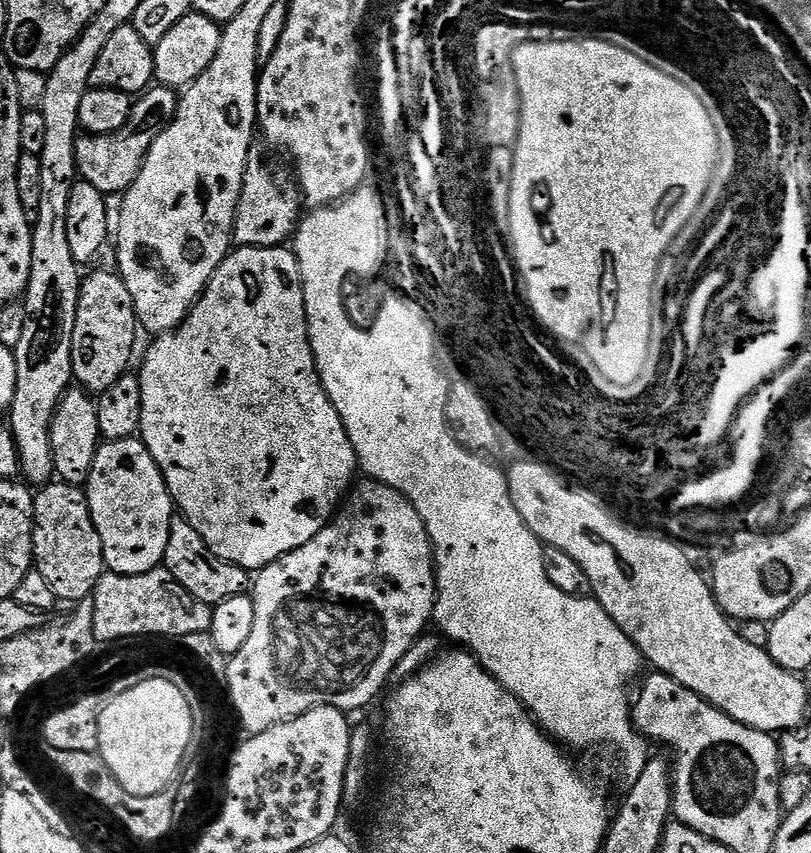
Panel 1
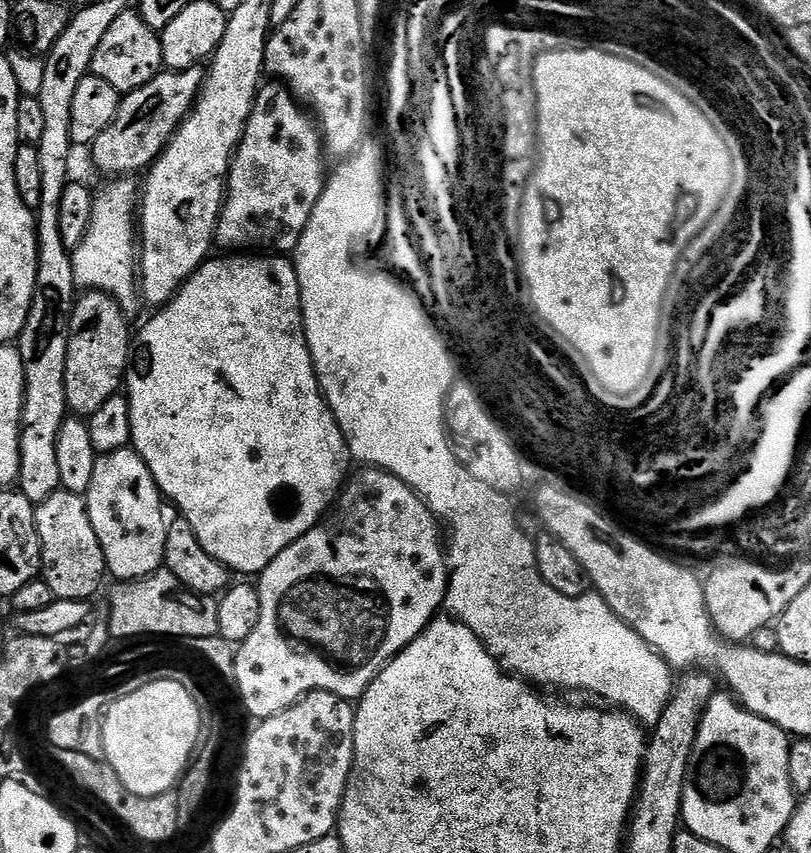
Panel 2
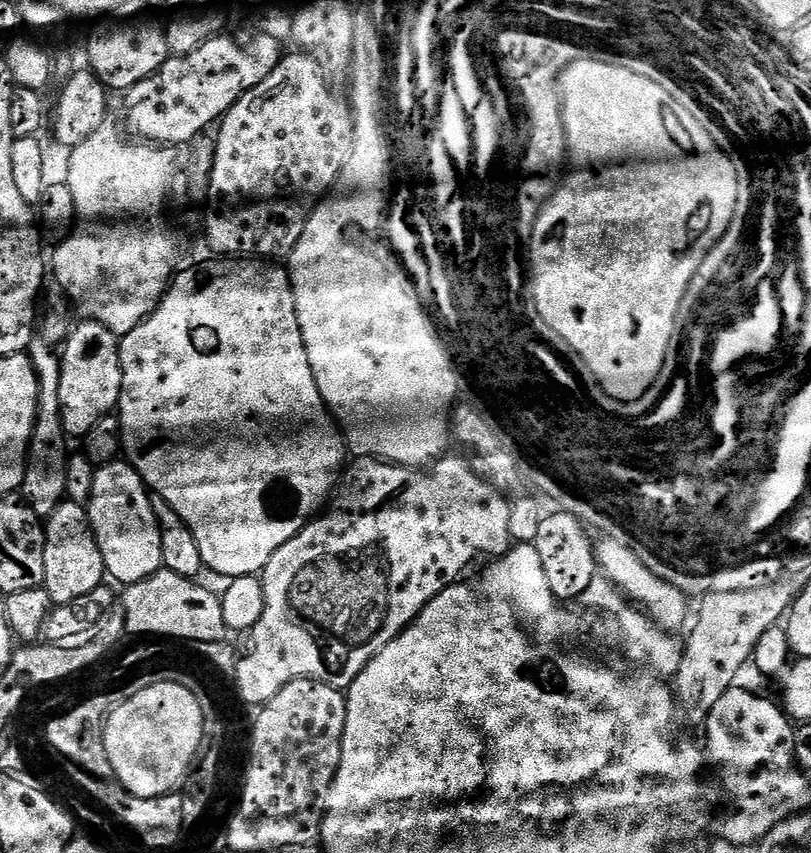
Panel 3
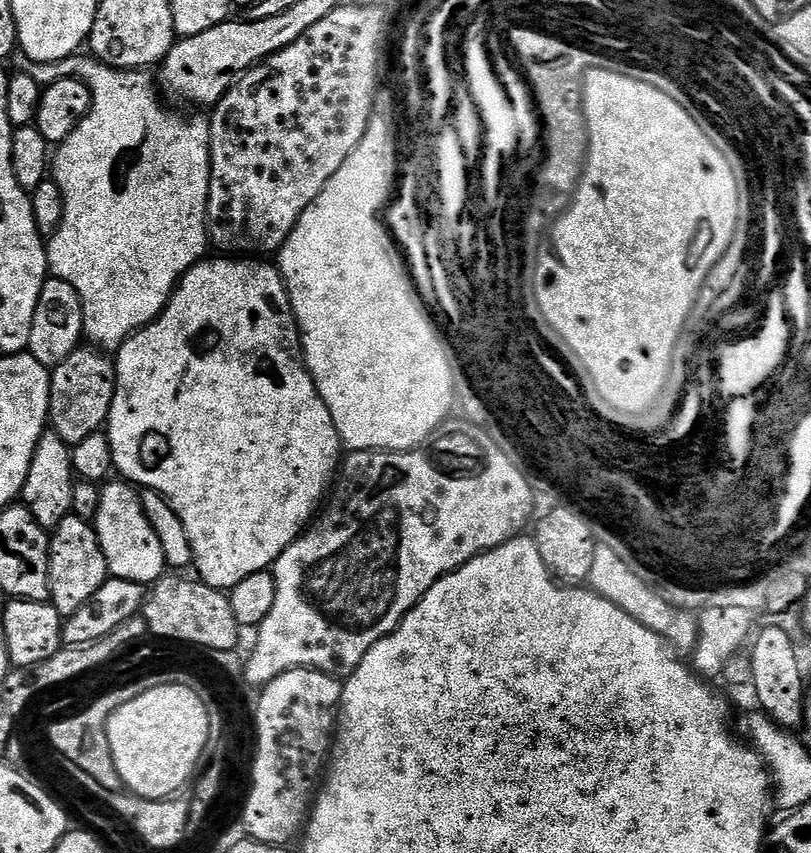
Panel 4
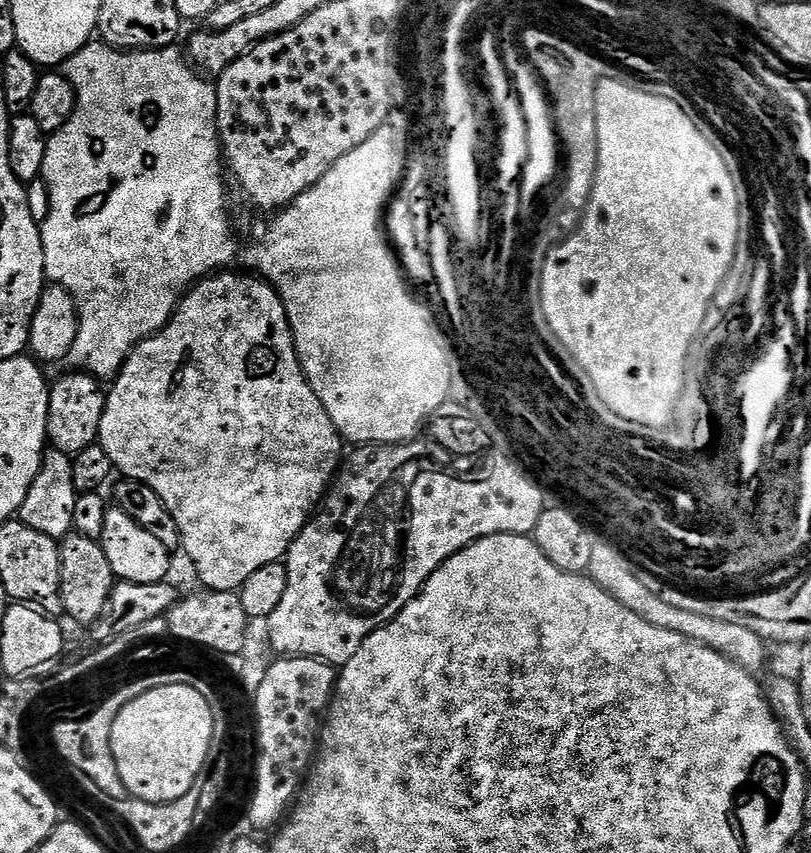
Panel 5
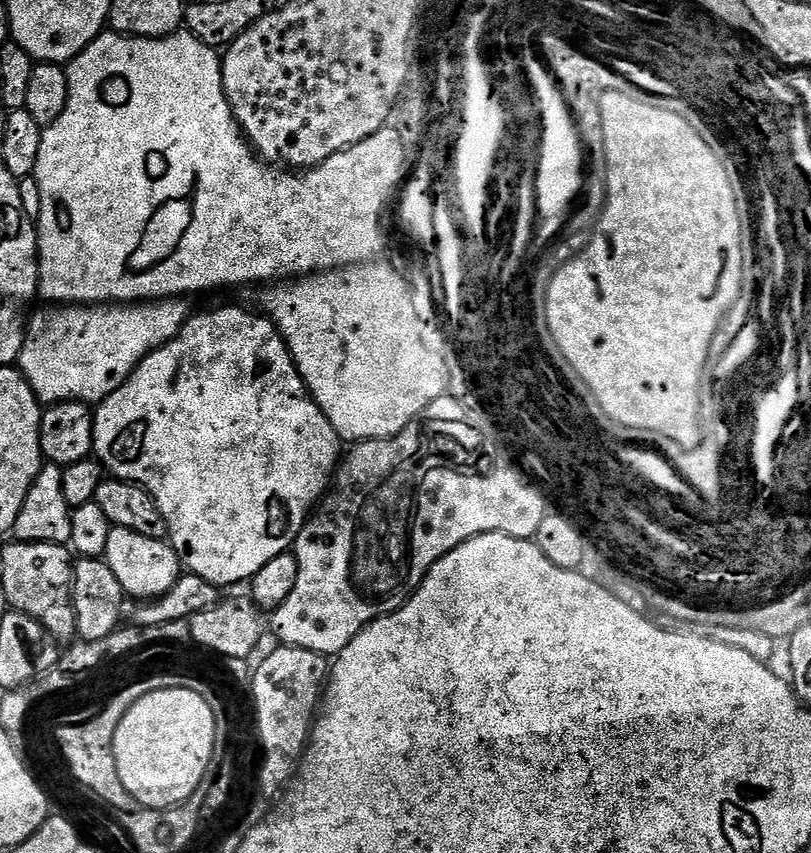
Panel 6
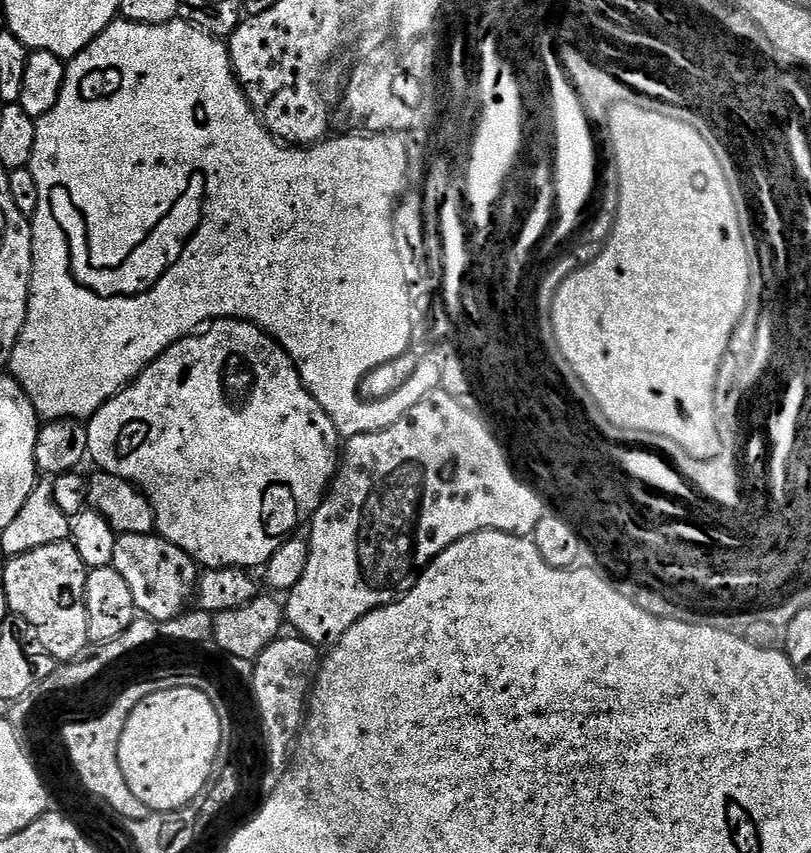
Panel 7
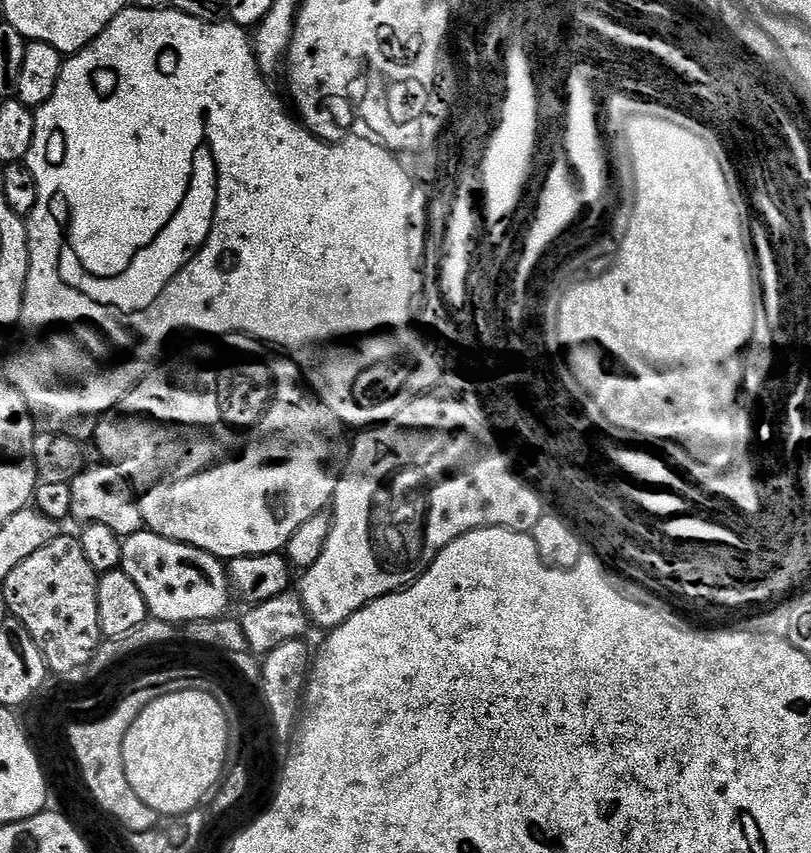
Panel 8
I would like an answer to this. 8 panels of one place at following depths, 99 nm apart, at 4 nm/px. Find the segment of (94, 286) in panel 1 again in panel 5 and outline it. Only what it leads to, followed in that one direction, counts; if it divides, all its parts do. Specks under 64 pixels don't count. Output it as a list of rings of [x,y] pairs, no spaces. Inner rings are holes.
[[[72,370],[69,373],[69,376],[64,376],[61,380],[51,381],[48,390],[46,434],[48,444],[55,451],[74,457],[86,450],[86,446],[99,441],[106,396],[102,388],[100,392],[101,381],[97,377],[83,370]]]

